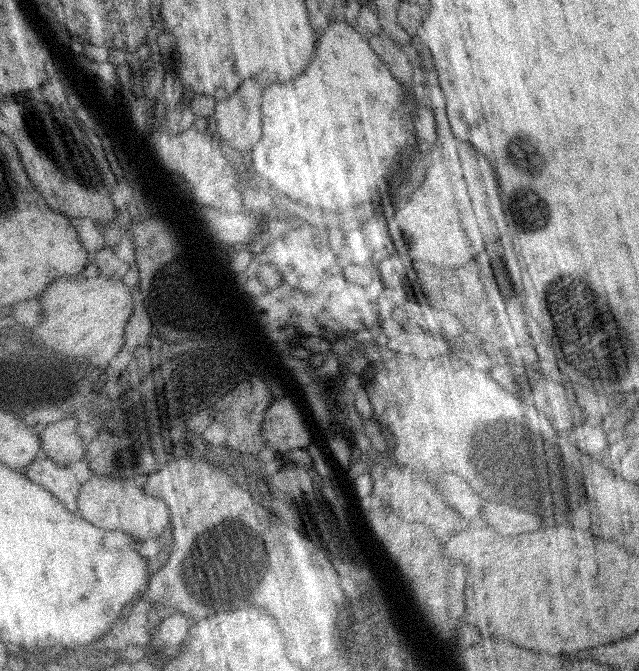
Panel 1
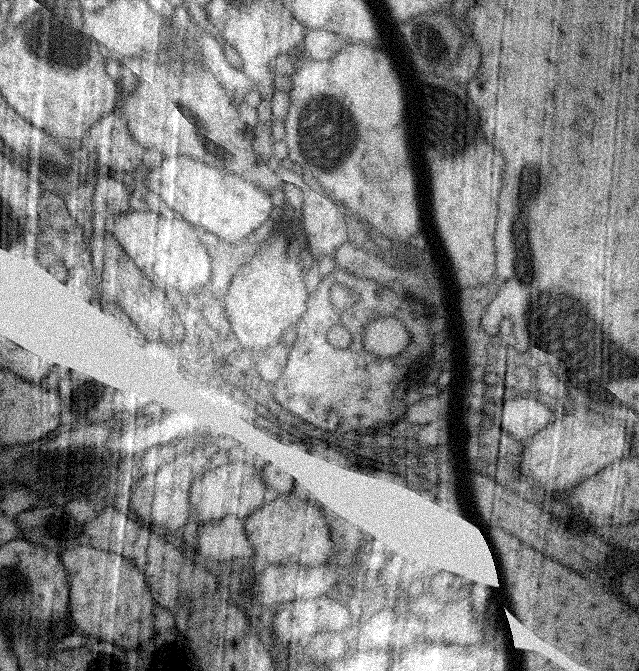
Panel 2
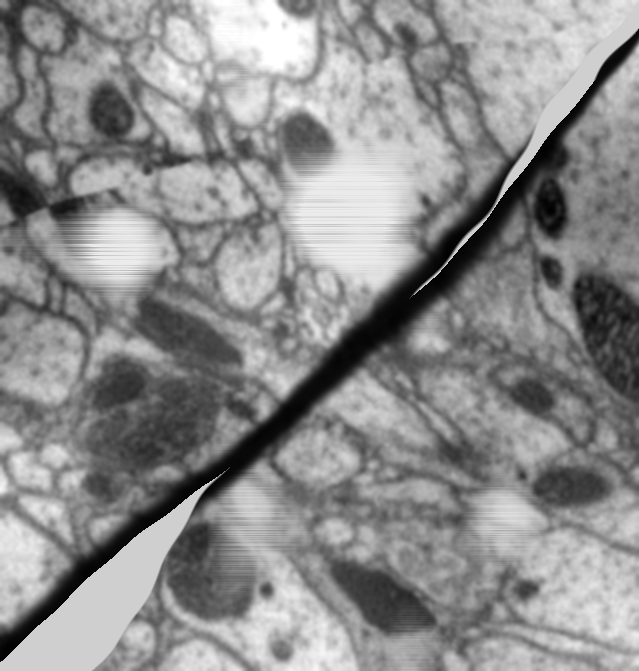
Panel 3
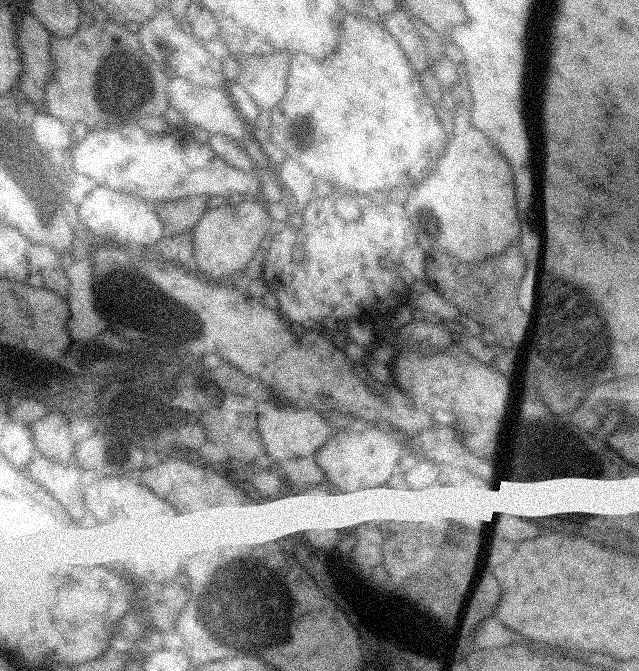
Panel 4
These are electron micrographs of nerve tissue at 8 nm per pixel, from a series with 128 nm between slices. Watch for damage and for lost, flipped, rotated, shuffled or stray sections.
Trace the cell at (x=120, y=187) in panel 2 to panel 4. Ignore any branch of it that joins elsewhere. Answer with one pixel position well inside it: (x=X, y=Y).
(x=50, y=134)

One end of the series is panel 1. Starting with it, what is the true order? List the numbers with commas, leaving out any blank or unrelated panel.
1, 4, 3, 2

